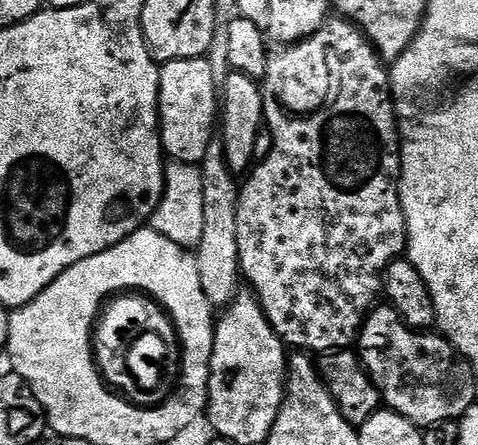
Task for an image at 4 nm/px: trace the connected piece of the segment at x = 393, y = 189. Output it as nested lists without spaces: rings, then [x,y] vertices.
[[[329,18],[323,26],[314,33],[310,38],[306,38],[297,44],[277,47],[268,53],[268,65],[266,66],[266,74],[262,81],[262,91],[264,94],[264,122],[273,136],[273,150],[270,151],[265,160],[259,161],[251,169],[248,181],[243,181],[240,197],[238,198],[238,258],[240,259],[240,275],[246,281],[247,287],[251,289],[257,300],[259,300],[262,310],[266,314],[266,318],[270,322],[270,326],[274,330],[274,334],[278,334],[278,338],[289,349],[303,350],[308,354],[327,354],[337,350],[348,350],[359,341],[360,330],[364,327],[364,317],[377,307],[378,301],[381,299],[384,290],[384,271],[390,266],[390,262],[405,255],[408,246],[408,231],[406,230],[406,222],[404,221],[404,207],[400,204],[400,130],[396,118],[396,101],[392,99],[392,78],[389,69],[386,67],[385,61],[381,60],[379,52],[374,45],[369,42],[363,32],[352,23],[351,20],[343,18]]]

